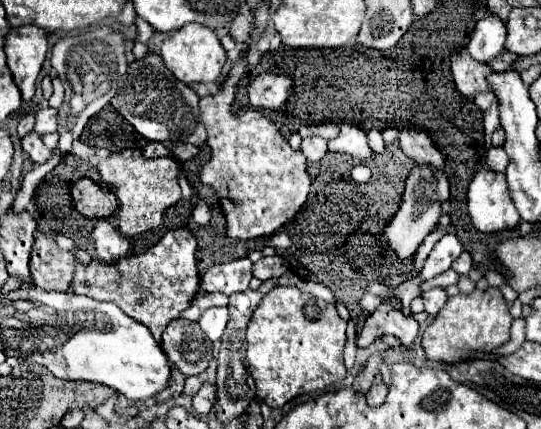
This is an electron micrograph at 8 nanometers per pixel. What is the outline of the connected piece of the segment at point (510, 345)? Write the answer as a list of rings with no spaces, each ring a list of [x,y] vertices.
[[[516,318],[511,325],[510,340],[503,346],[493,350],[491,353],[499,357],[515,352],[525,341],[525,319]]]

